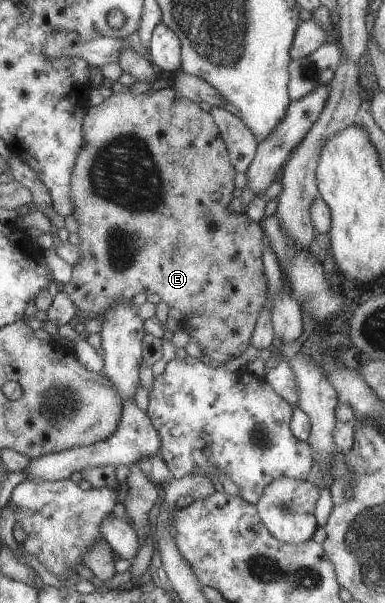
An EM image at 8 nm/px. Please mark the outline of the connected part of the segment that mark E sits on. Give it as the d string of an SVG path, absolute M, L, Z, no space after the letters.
M170 86L167 89L161 90L151 90L146 93L135 94L130 91L127 93L113 93L110 98L104 99L101 105L96 106L87 106L87 111L83 116L83 135L84 135L84 144L82 145L80 154L76 159L76 164L73 170L73 175L71 178L71 191L74 205L74 212L72 216L76 217L76 220L79 222L79 229L77 233L81 238L81 243L78 244L81 250L80 262L73 268L73 275L69 283L65 284L64 292L72 299L72 302L85 312L86 315L90 318L98 318L101 321L103 320L104 313L111 307L111 304L116 299L130 299L138 294L139 292L145 292L146 294L156 293L160 295L160 298L169 306L169 308L176 308L181 312L181 326L186 328L191 334L192 341L200 346L201 351L204 355L209 356L212 360L216 360L222 366L228 360L238 358L238 356L244 356L246 349L250 346L250 341L258 320L260 313L266 308L266 302L269 298L267 278L264 274L264 265L262 264L262 252L264 252L264 236L263 228L260 227L259 223L255 223L248 218L246 213L235 213L230 210L230 201L233 199L232 191L234 190L234 178L236 178L237 170L234 168L234 165L231 163L229 152L227 146L225 145L224 139L221 137L218 125L213 119L213 116L209 112L205 112L200 108L198 103L195 103L193 100L178 94L178 91Z

